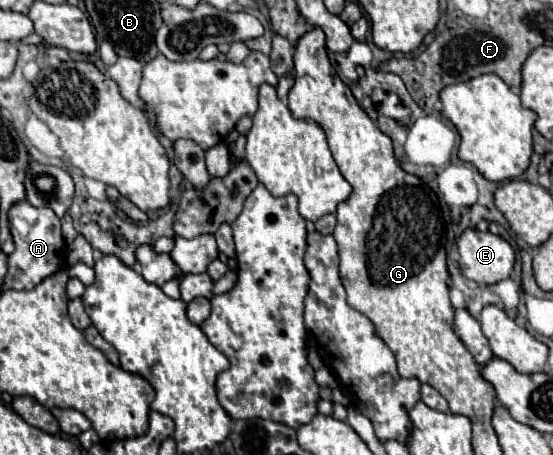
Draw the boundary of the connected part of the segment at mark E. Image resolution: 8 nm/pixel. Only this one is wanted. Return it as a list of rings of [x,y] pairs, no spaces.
[[[465,229],[463,235],[457,241],[457,251],[459,251],[461,273],[469,281],[475,281],[477,285],[493,285],[497,281],[507,279],[509,273],[513,271],[513,265],[515,265],[513,247],[505,239],[501,239],[501,237],[497,237],[497,235],[489,233],[489,231],[481,233],[477,229]]]

